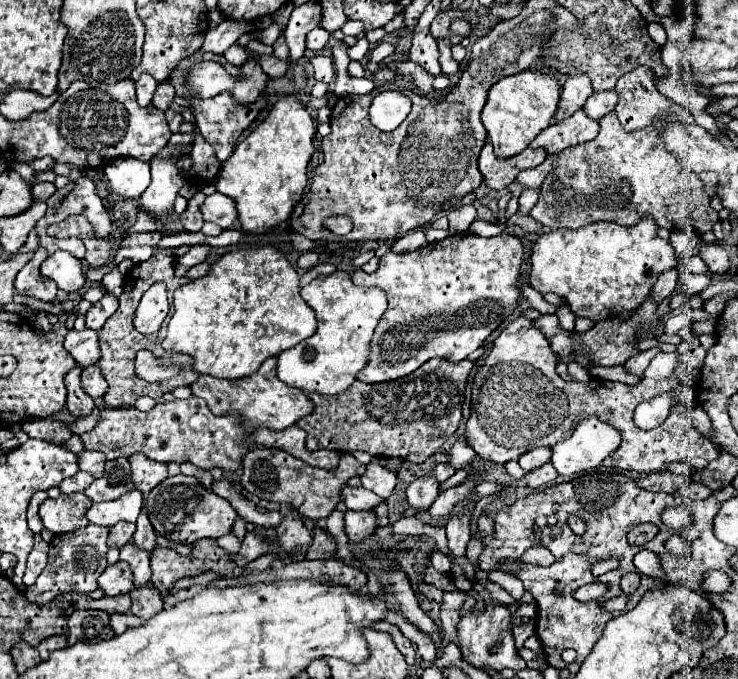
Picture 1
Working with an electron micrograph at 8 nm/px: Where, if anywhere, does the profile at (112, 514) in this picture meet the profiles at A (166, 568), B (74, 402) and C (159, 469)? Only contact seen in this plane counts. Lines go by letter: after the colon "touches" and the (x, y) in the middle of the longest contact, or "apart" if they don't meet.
A: apart
B: apart
C: touches (139, 491)

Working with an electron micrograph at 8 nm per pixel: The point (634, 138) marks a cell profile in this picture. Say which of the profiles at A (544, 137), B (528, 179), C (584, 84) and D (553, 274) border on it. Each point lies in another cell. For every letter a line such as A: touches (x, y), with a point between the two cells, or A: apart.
A: touches (582, 142)
B: touches (550, 172)
C: apart
D: touches (608, 220)

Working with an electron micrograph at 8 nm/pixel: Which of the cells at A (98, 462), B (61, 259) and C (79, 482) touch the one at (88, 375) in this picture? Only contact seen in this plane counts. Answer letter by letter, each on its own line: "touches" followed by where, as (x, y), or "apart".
A: apart
B: apart
C: apart

